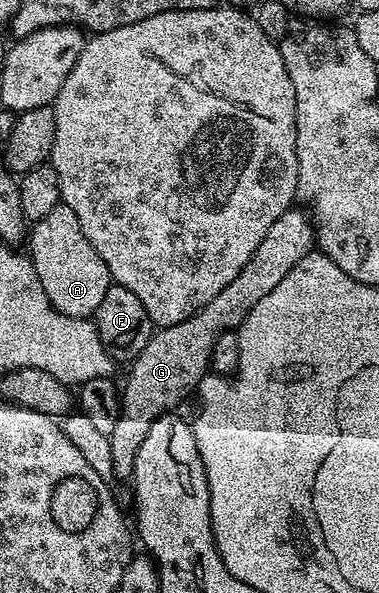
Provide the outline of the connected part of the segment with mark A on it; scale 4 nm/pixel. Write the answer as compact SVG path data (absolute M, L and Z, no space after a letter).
M61 201L46 217L35 220L30 227L31 243L30 258L50 305L54 305L58 313L66 313L66 317L95 316L102 297L106 297L106 289L113 287L114 280L106 269L106 261L98 257L94 245L90 245L86 233L82 233L74 209Z

